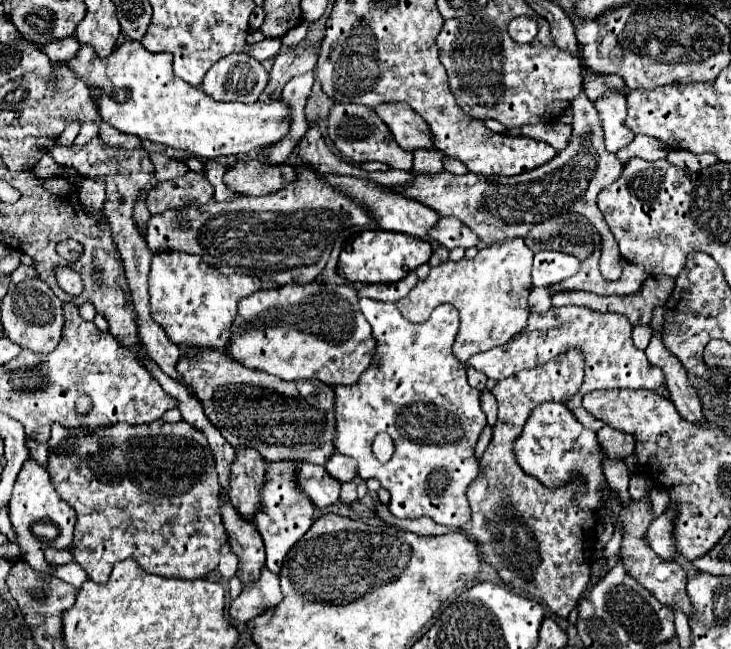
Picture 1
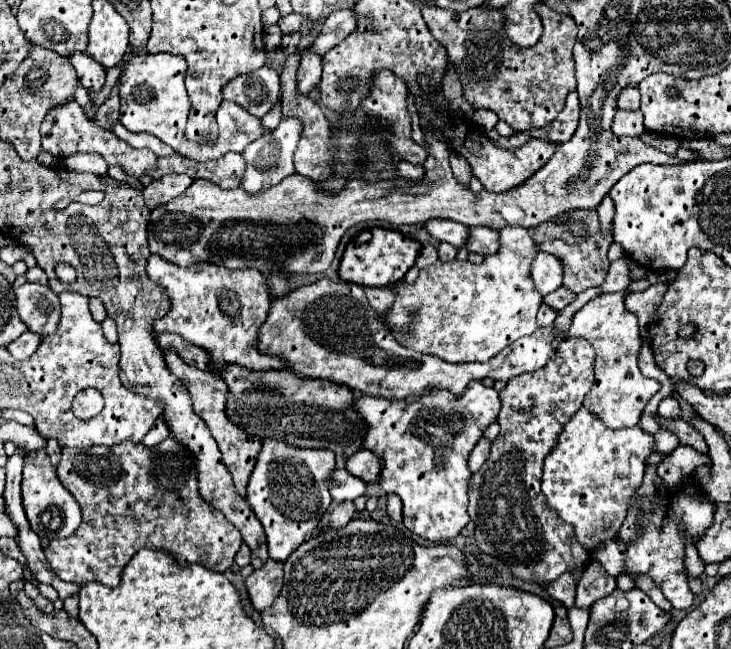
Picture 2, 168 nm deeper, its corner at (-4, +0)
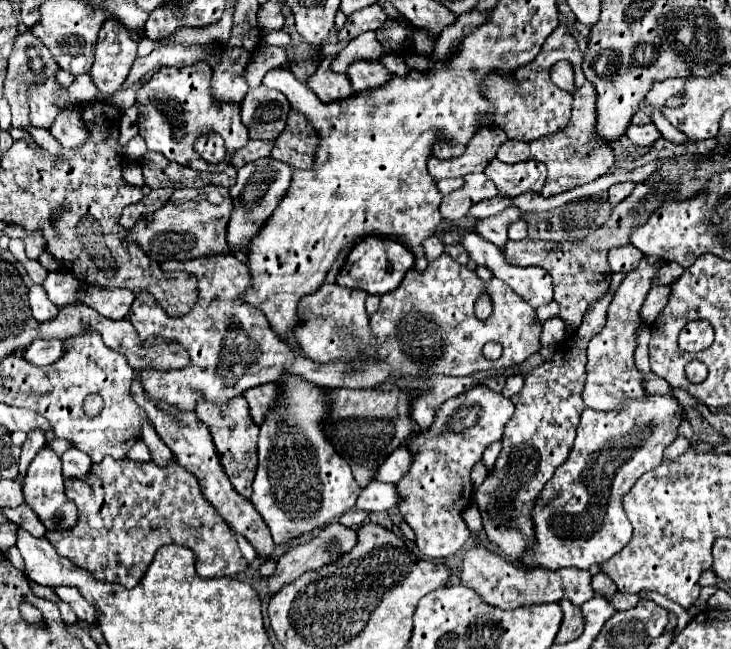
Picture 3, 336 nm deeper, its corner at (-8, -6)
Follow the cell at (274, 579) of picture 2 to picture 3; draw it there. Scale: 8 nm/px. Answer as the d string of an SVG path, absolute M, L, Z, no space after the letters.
M333 522L333 524L327 524L319 536L311 538L309 542L305 544L299 544L299 546L293 546L289 548L281 558L279 558L279 564L277 564L277 572L275 576L269 578L269 592L275 594L277 590L281 590L281 586L297 580L303 572L309 572L309 570L319 570L331 562L335 562L335 558L341 558L343 554L347 554L357 542L357 532L353 532L351 528L339 524L339 522Z

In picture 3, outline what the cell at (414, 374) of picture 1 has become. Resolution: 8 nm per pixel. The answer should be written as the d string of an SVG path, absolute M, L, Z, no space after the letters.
M475 386L475 390L447 400L437 410L433 426L427 432L417 432L409 442L415 456L411 470L397 484L397 490L403 496L397 508L415 532L417 546L425 556L445 558L455 554L469 538L471 532L461 518L473 494L469 472L473 464L481 460L485 448L501 440L503 428L513 416L513 410L513 402L503 394L497 394L487 386Z

